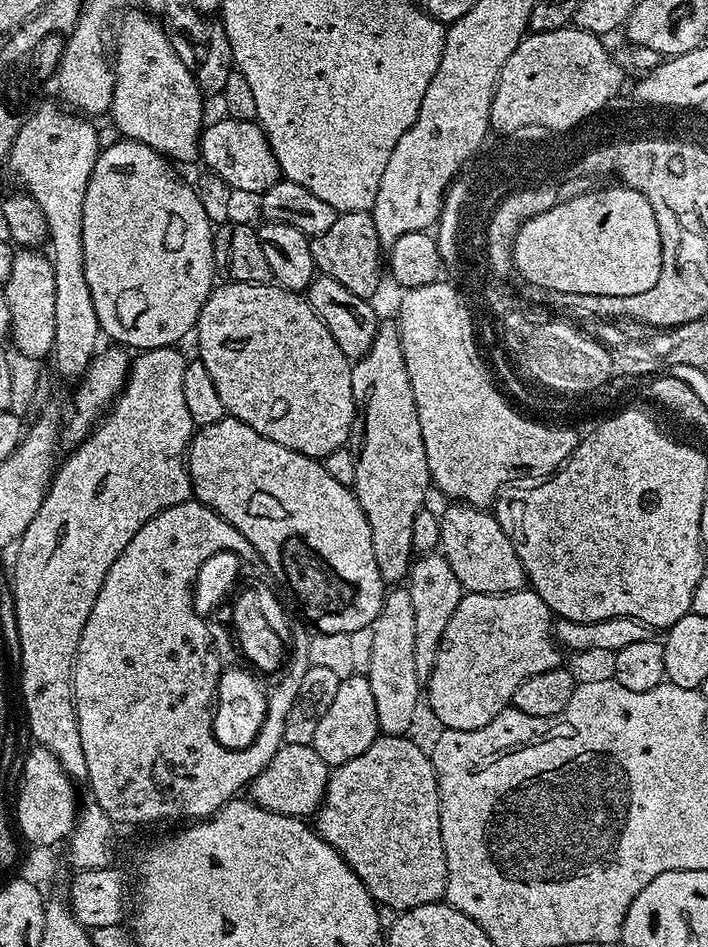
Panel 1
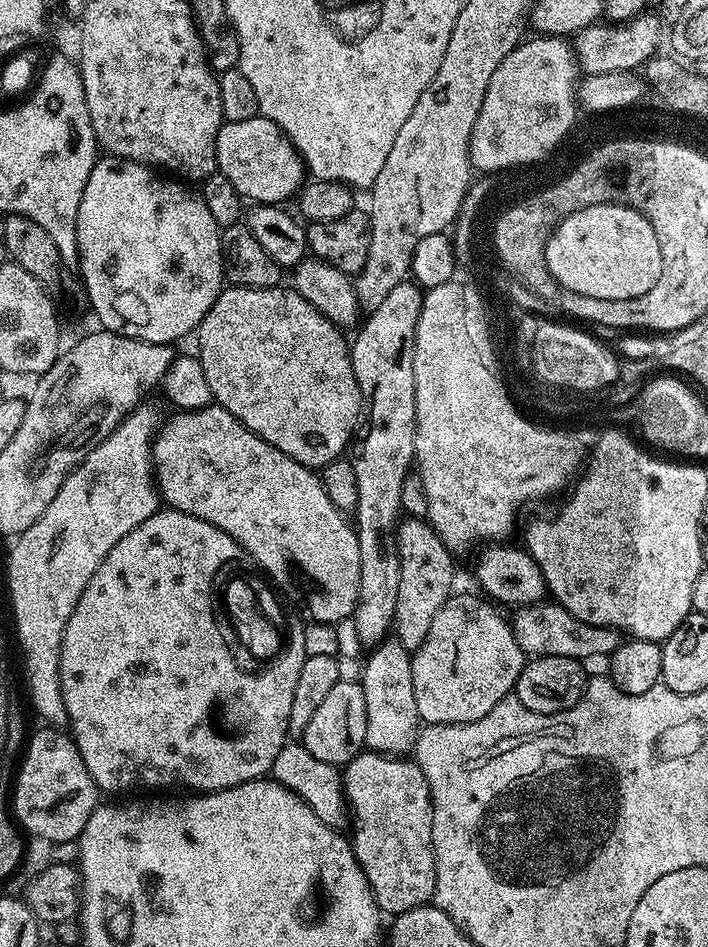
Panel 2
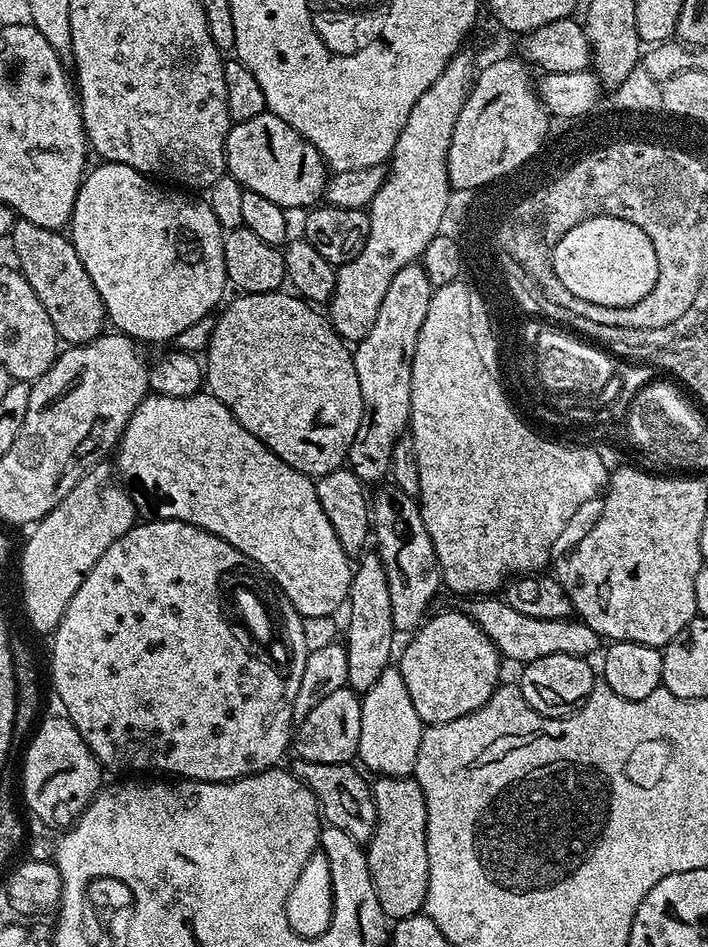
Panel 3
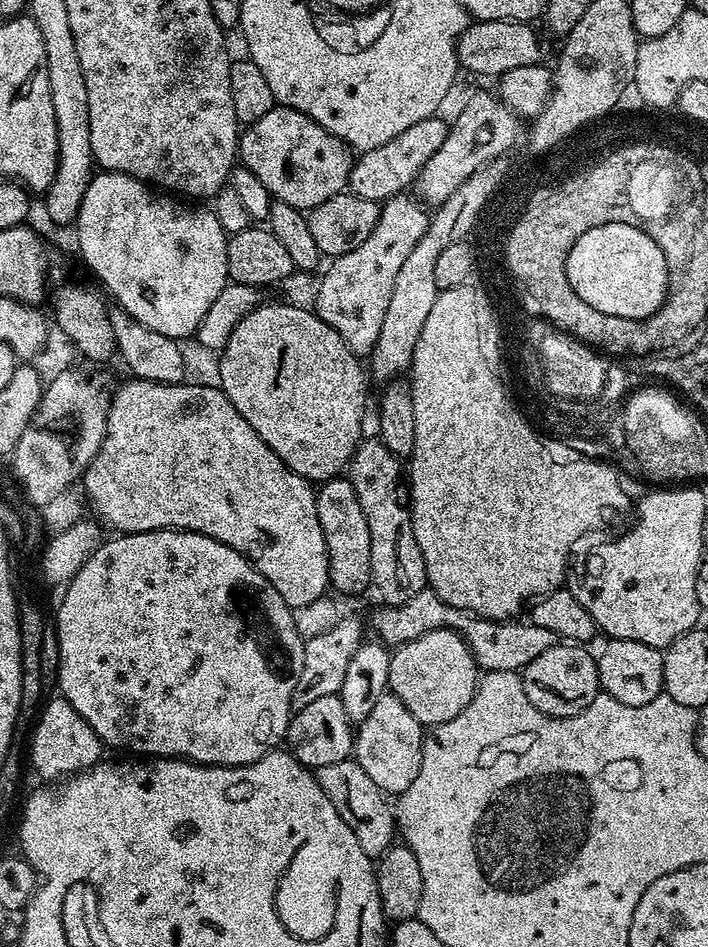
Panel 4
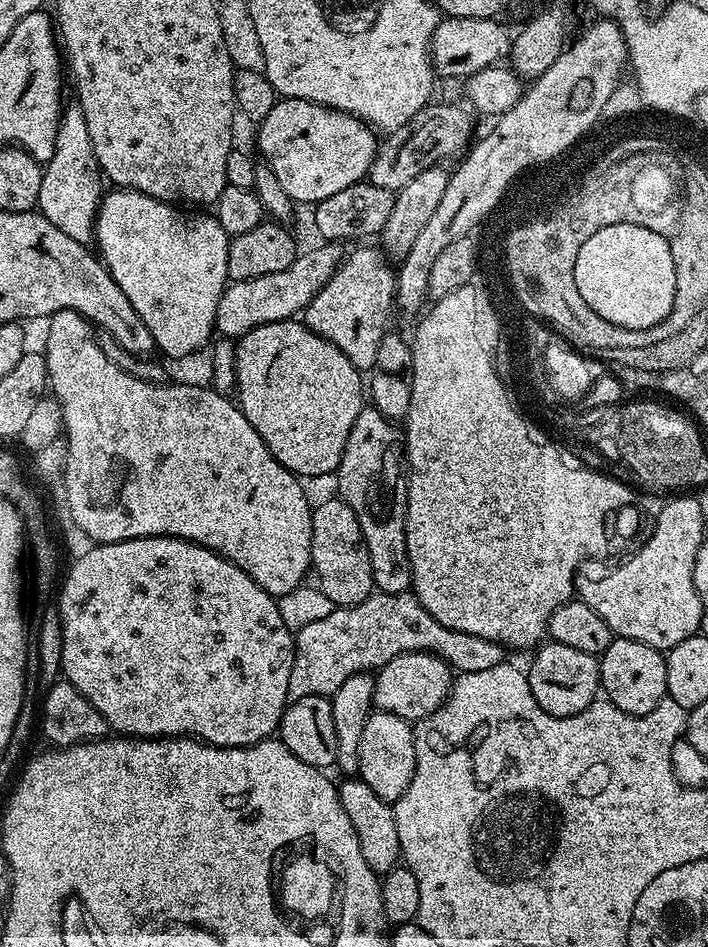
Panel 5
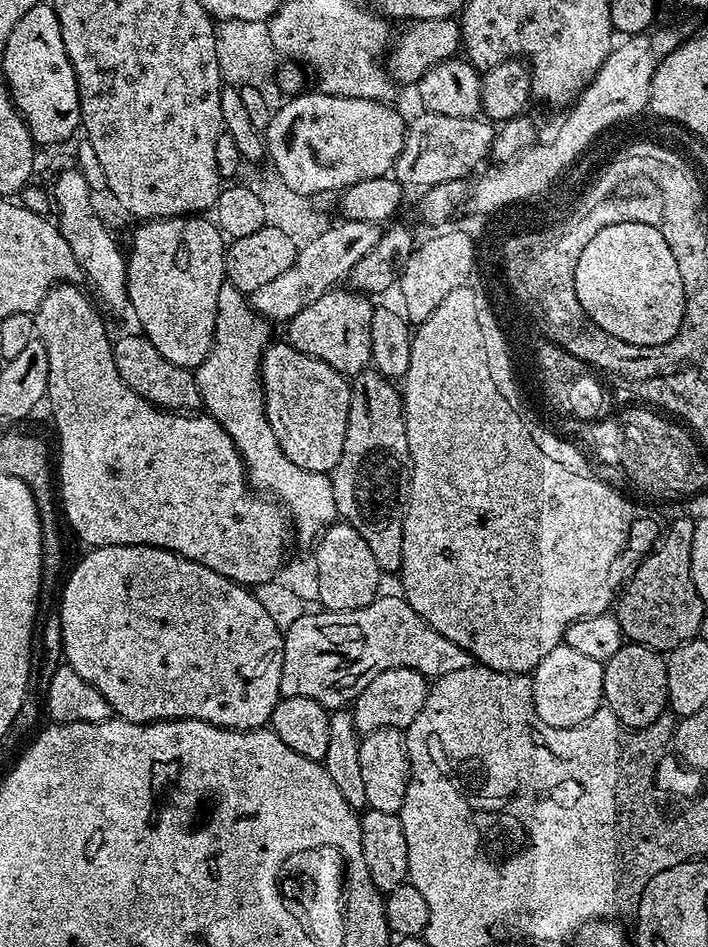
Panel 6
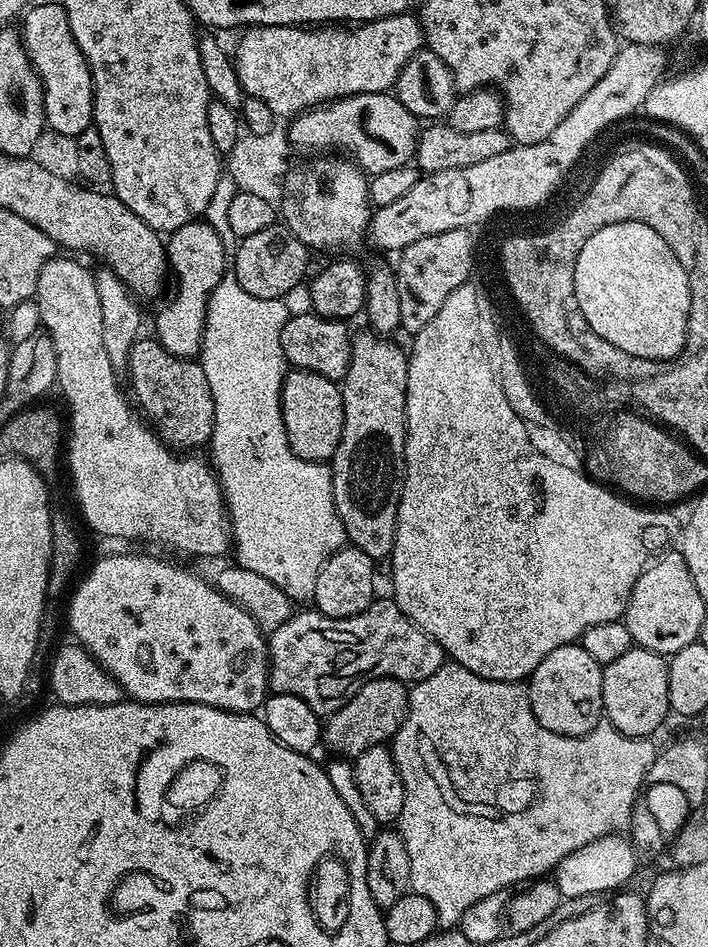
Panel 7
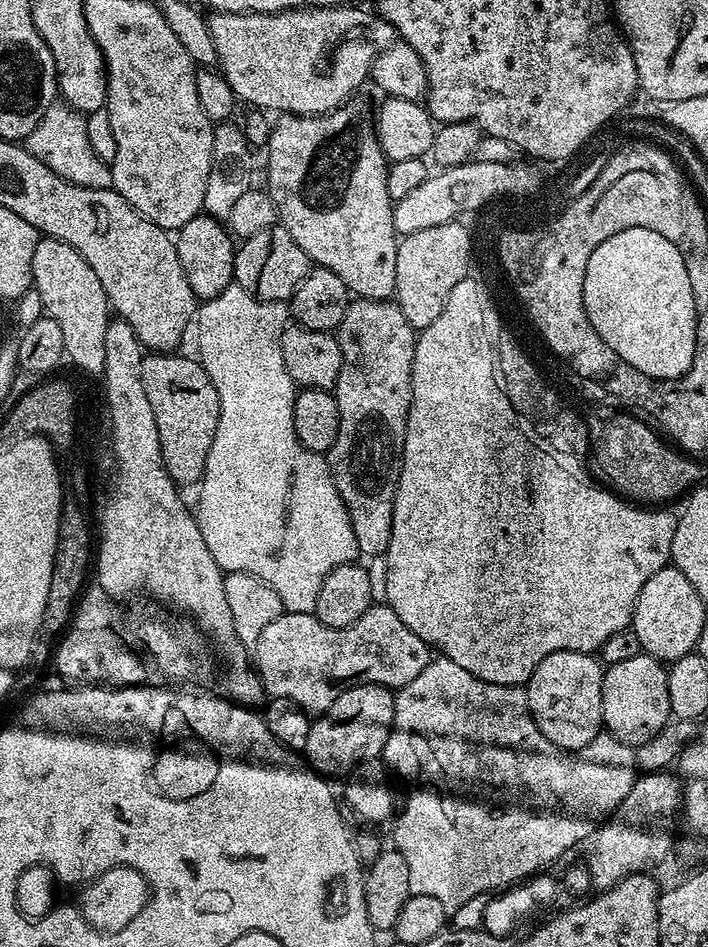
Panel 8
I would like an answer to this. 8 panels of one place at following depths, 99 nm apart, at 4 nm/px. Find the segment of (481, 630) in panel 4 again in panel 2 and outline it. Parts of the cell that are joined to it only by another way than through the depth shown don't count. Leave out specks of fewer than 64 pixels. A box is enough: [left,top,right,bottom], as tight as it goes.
[511,602,622,662]

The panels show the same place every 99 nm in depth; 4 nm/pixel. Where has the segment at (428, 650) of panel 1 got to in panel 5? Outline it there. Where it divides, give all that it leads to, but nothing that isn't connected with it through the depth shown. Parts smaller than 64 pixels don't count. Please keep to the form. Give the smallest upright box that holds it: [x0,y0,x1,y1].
[334,406,412,596]

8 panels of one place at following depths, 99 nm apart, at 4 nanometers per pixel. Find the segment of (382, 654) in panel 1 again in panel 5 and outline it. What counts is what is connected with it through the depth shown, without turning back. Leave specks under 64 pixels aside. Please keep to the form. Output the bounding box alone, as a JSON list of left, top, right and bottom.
[358,711,416,802]

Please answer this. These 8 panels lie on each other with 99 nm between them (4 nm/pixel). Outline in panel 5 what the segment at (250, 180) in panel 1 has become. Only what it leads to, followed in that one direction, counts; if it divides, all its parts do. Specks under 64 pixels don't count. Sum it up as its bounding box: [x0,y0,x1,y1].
[258,99,377,205]

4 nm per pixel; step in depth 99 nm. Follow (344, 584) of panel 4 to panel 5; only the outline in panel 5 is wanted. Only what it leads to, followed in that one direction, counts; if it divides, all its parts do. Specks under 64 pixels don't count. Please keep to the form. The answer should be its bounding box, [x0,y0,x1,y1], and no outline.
[311,499,373,608]

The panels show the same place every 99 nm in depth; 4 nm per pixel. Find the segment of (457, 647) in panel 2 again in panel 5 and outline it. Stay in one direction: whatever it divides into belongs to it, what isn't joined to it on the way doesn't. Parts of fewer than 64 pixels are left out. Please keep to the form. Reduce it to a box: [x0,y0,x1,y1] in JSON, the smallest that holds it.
[374,652,453,722]

